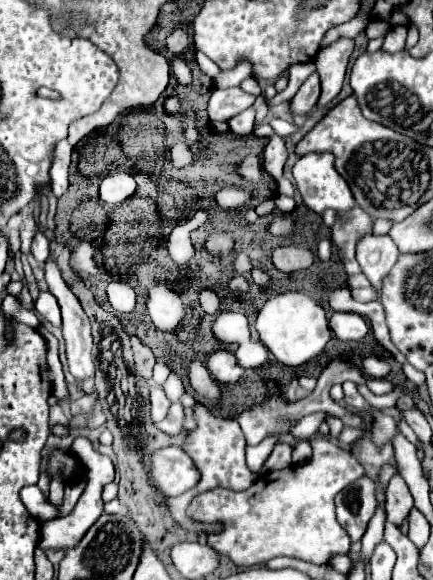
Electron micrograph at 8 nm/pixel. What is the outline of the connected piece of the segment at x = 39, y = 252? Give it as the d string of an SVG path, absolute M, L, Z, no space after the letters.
M38 230L36 234L34 234L34 238L32 238L32 254L34 254L34 258L38 260L38 262L46 262L46 258L48 258L48 254L50 254L50 242L48 242L48 238Z

